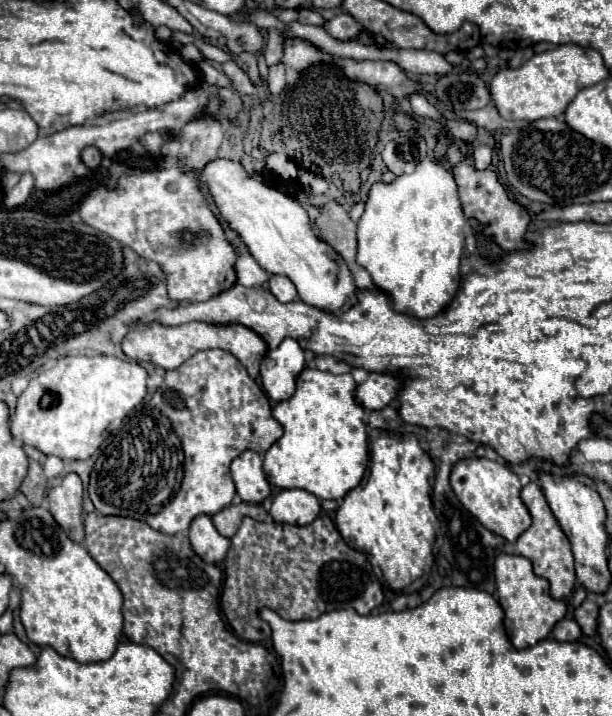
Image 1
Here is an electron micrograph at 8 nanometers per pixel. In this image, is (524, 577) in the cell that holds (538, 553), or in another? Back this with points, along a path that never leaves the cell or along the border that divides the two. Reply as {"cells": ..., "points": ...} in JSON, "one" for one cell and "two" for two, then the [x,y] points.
{"cells":"two","points":[[514,552],[532,561],[534,574],[540,578],[545,578],[549,582],[550,596],[566,601]]}

